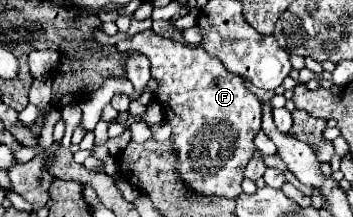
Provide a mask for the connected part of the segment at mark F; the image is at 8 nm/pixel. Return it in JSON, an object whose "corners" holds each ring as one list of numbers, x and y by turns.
{"corners":[[143,31,133,35,131,39,123,39,117,43,117,47,121,47,121,51,135,49,151,61,151,75,159,81,159,89,155,95,159,105,165,109,167,123,173,127,175,145,179,151,177,169,181,171,183,183,203,195,225,195,229,199,237,199,243,193,243,169,255,151,253,137,261,127,261,99,245,89,243,79,239,75,229,73,225,65,217,61,217,57,207,55,199,47,159,37,153,31]]}

